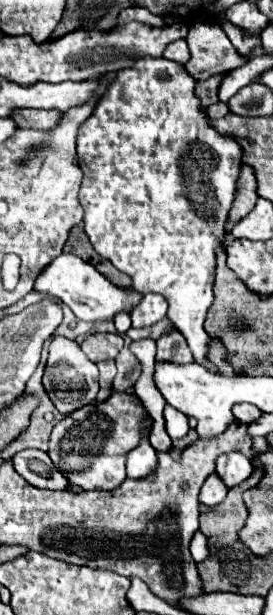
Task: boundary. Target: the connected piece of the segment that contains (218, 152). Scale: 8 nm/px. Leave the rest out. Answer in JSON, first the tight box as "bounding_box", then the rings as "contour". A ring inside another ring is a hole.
{"bounding_box":[77,58,241,372],"contour":[[[139,58],[131,68],[119,70],[93,114],[79,126],[77,162],[85,174],[79,200],[85,210],[85,234],[97,254],[129,274],[139,294],[161,294],[169,304],[167,316],[185,336],[193,358],[217,372],[207,358],[209,336],[203,322],[213,302],[215,248],[227,236],[223,226],[235,198],[241,146],[235,138],[221,136],[209,126],[209,116],[199,108],[193,88],[195,80],[185,74],[185,68],[165,58]]]}

